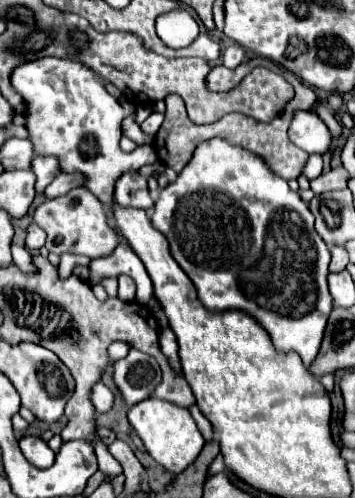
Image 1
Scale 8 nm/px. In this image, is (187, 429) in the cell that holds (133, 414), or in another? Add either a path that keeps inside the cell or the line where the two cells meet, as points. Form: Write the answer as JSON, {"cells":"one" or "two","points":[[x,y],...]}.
{"cells":"one","points":[[143,424],[185,430]]}

